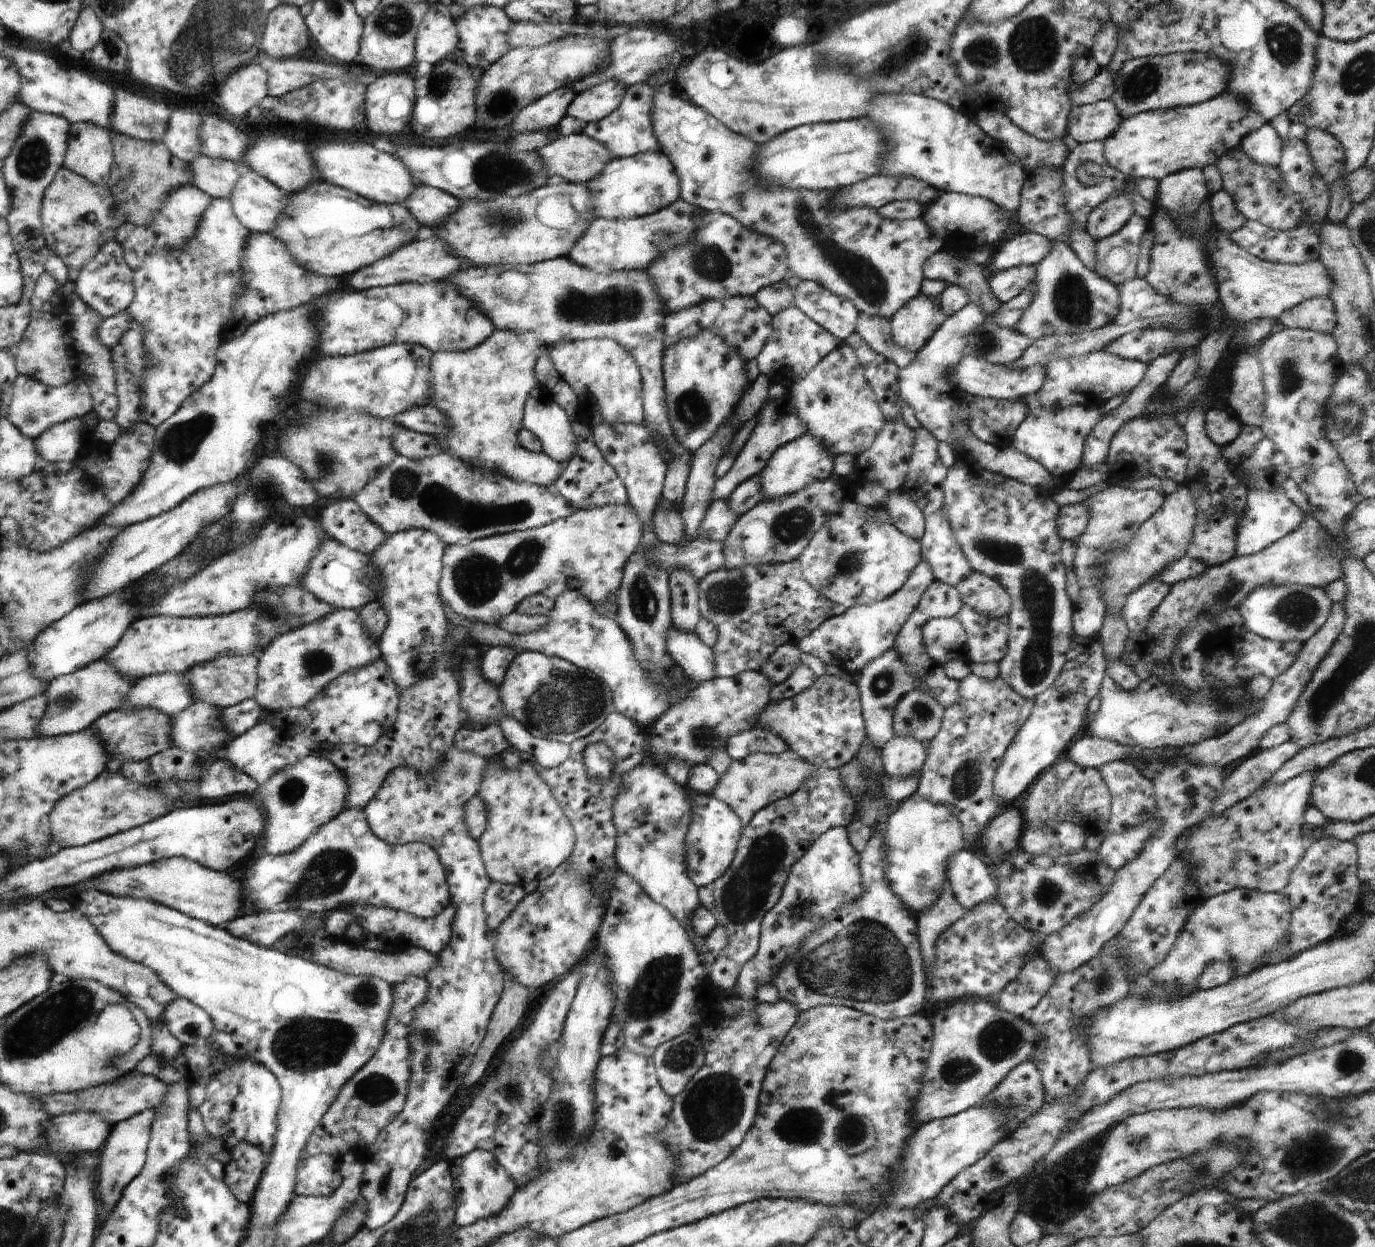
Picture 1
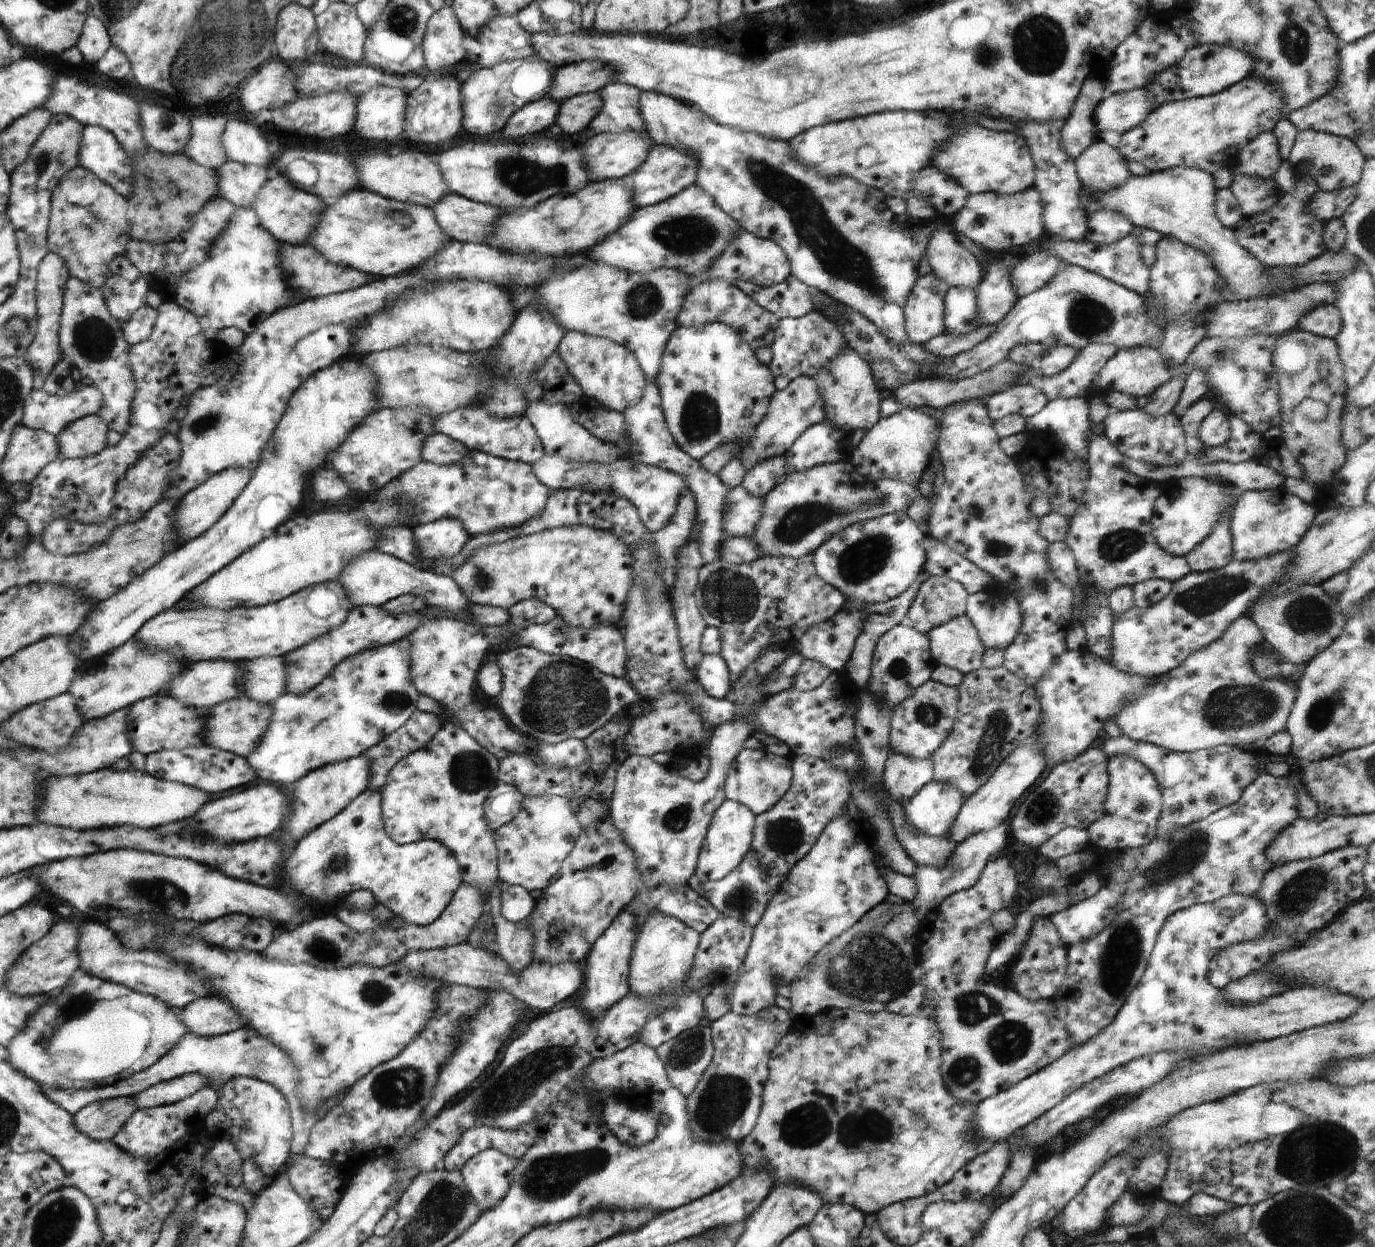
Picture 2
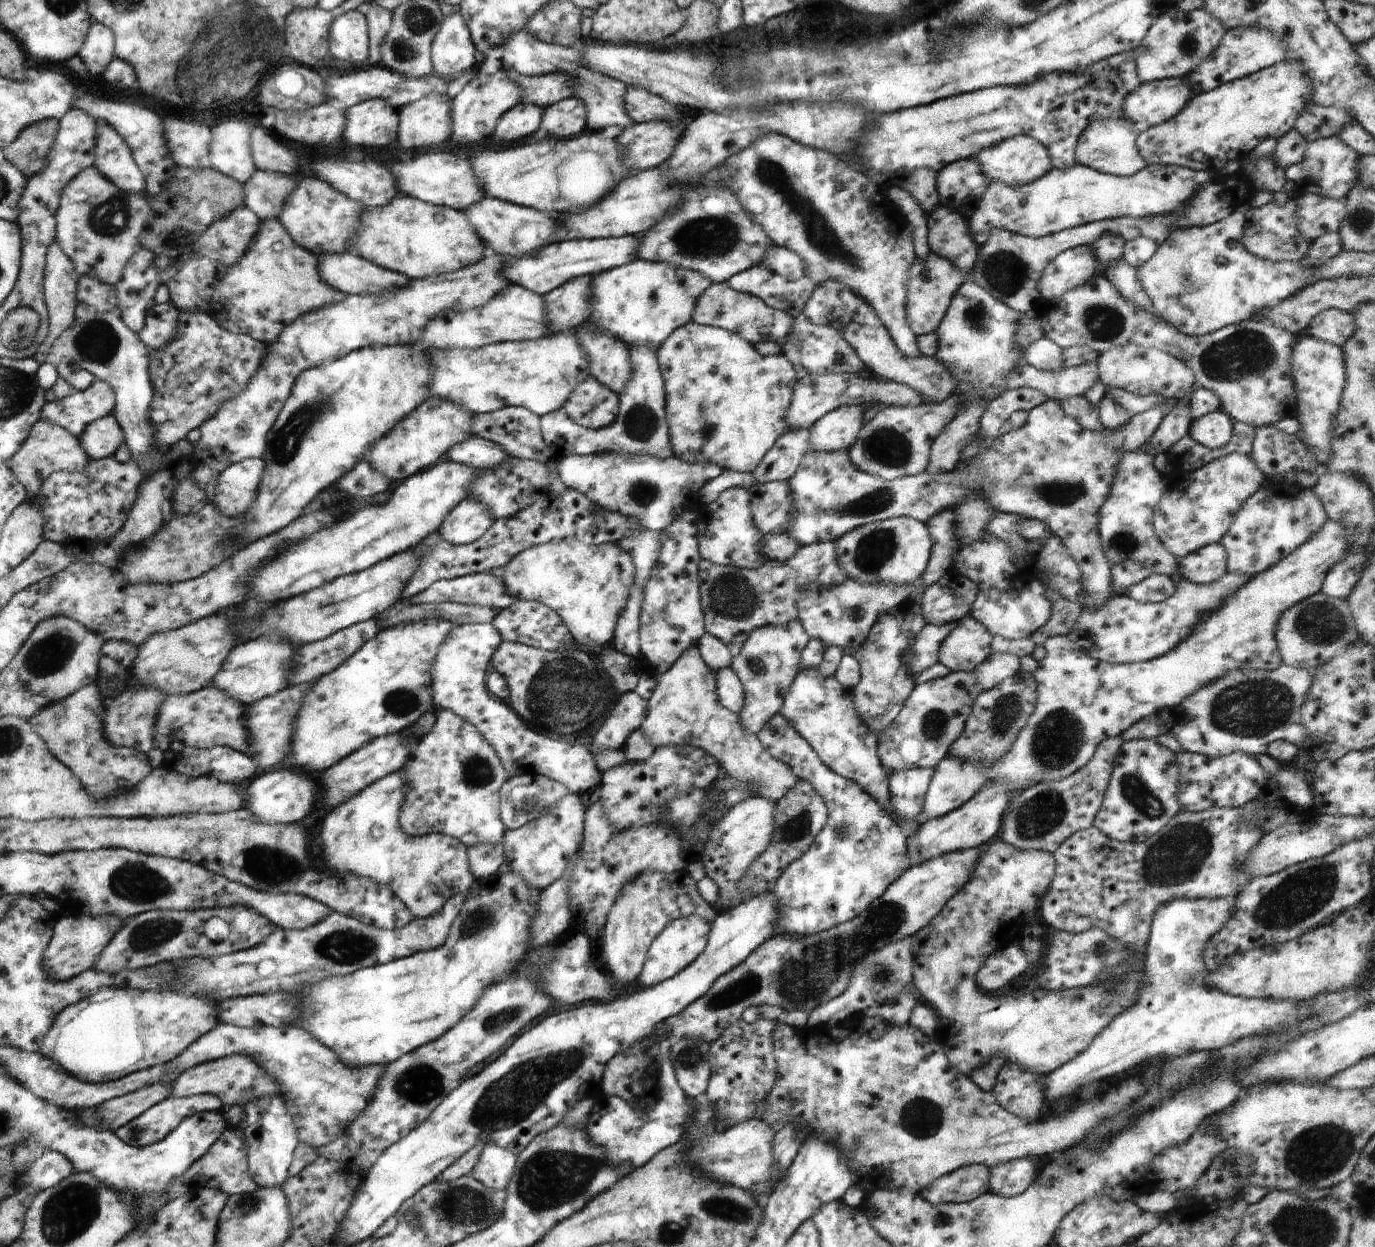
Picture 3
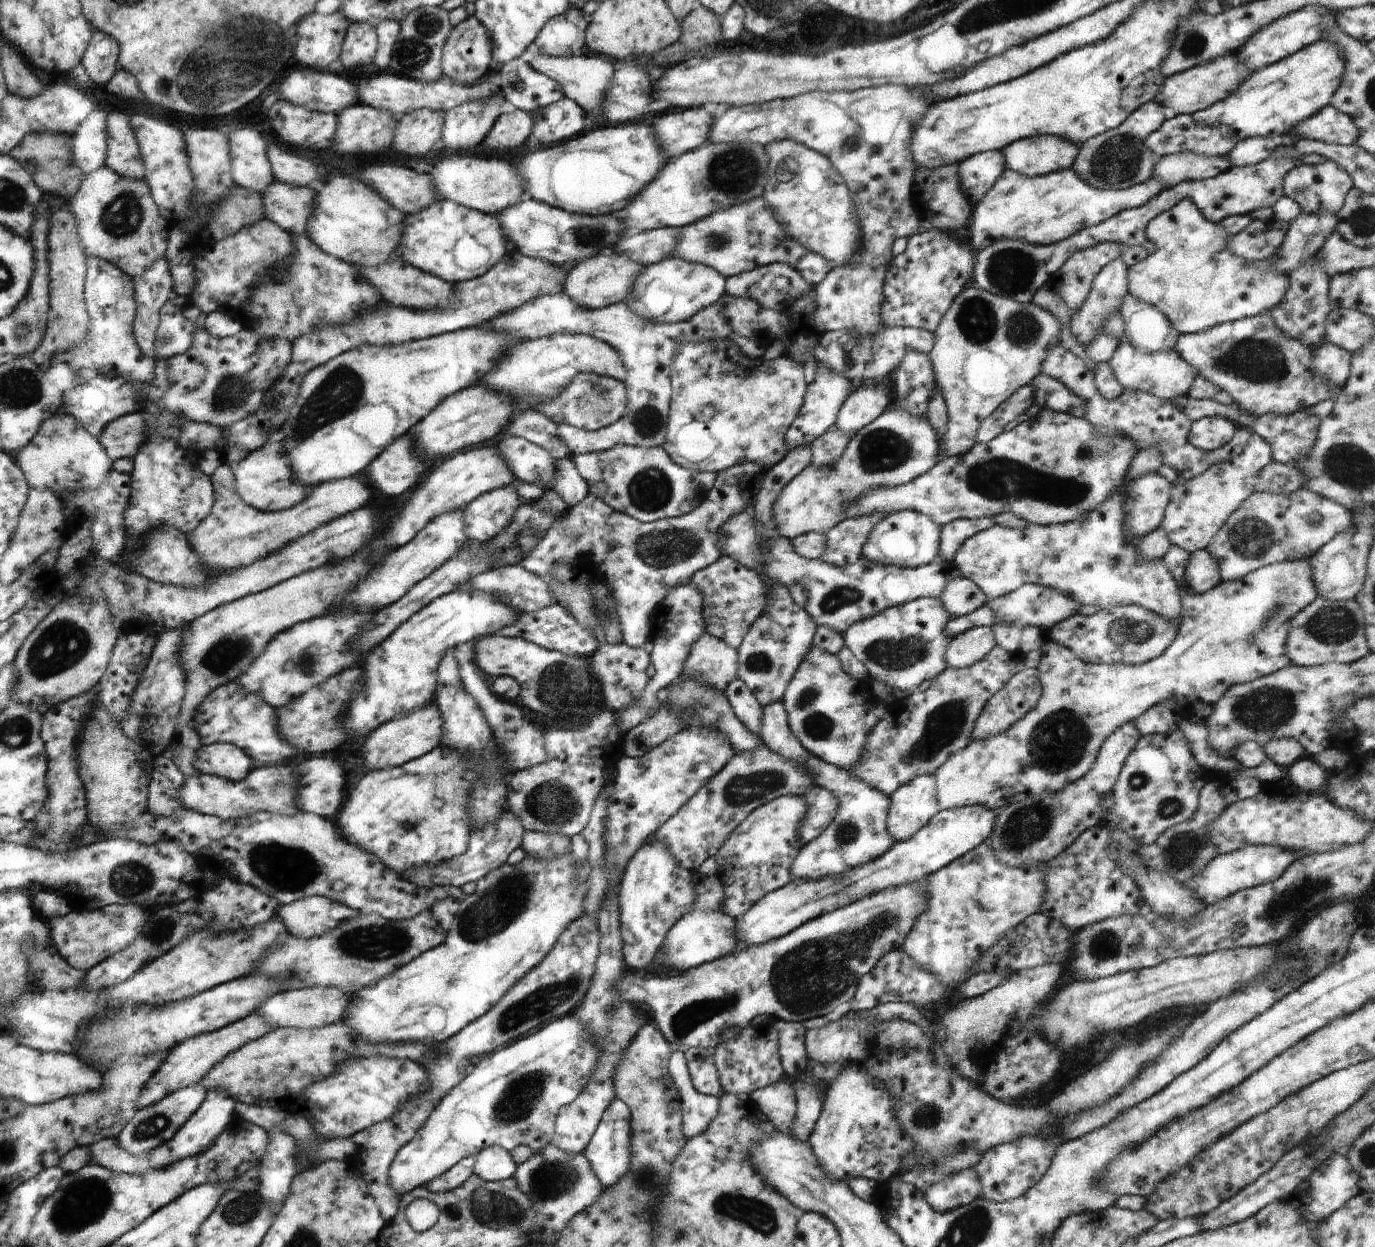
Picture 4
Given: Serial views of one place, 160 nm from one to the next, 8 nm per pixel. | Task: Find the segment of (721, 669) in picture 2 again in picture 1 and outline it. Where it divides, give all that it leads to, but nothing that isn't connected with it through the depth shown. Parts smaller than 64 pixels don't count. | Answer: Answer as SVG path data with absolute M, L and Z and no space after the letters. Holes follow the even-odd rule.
M673 626L669 633L667 647L682 672L690 678L692 683L706 683L715 678L714 649L704 644L694 631L682 632Z

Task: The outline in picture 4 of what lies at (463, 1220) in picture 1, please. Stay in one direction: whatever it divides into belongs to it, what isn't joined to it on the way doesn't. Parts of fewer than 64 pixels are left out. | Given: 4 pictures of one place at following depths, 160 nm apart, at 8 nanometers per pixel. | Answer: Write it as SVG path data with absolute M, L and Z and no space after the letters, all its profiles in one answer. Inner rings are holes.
M498 1145L480 1151L475 1157L474 1173L485 1181L501 1181L510 1178L517 1169L511 1151Z

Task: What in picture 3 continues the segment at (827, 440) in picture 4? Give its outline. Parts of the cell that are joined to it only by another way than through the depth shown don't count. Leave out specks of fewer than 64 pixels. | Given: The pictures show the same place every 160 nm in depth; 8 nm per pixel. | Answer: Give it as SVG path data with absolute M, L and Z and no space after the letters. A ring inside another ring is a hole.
M1047 398L1042 404L1036 405L1032 408L1032 410L1029 410L1029 417L1024 424L1021 424L1009 433L997 436L996 443L992 443L983 453L978 453L977 457L960 461L952 470L946 472L931 473L924 471L917 475L900 477L892 479L891 481L884 480L878 475L871 475L856 470L856 467L851 463L847 451L837 450L828 452L809 449L806 451L806 454L804 454L803 459L800 460L800 464L798 465L796 472L788 481L793 494L793 505L795 508L793 525L791 526L791 532L788 534L792 535L797 540L799 546L804 546L827 540L836 541L843 534L846 534L855 528L876 521L880 522L892 517L910 517L926 524L929 520L932 520L936 515L938 515L940 511L944 511L945 509L954 510L954 507L962 503L968 495L978 492L981 493L993 506L993 508L998 510L1000 513L1014 514L1016 516L1023 517L1024 519L1036 519L1041 523L1045 522L1045 525L1050 532L1054 533L1058 538L1060 538L1060 540L1062 540L1063 545L1066 548L1066 552L1072 555L1072 558L1079 564L1079 567L1083 572L1083 585L1085 586L1085 606L1083 608L1095 609L1096 607L1101 607L1113 594L1111 586L1111 566L1107 561L1107 558L1104 556L1101 545L1101 536L1099 535L1101 508L1110 494L1117 473L1117 468L1119 467L1123 456L1127 453L1143 450L1144 446L1149 442L1151 436L1156 432L1158 426L1160 426L1164 415L1165 412L1161 408L1154 407L1149 411L1131 415L1129 417L1129 421L1124 424L1123 427L1117 429L1105 429L1102 427L1101 429L1088 430L1087 428L1081 427L1080 424L1078 424L1072 417L1069 417L1066 413L1064 413L1058 402L1054 399Z

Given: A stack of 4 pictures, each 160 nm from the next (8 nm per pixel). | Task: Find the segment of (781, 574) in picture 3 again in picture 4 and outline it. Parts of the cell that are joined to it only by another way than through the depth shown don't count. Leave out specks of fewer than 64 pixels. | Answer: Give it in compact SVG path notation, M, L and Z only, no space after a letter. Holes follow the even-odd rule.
M870 513L846 517L824 536L827 549L820 559L836 566L848 566L863 556L862 551L873 527L889 514ZM722 555L716 562L706 568L697 570L691 581L703 594L702 616L706 620L705 630L712 636L726 641L738 650L742 639L749 631L750 625L762 614L767 603L767 580L752 569L746 568L731 556Z

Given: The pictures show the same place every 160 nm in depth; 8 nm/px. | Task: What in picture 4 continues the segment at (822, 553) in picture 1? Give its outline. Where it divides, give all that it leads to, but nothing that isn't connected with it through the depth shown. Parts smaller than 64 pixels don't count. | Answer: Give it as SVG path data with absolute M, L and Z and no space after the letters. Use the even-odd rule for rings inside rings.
M903 510L890 513L877 523L869 533L862 557L883 565L916 568L930 562L939 555L941 525L924 513Z

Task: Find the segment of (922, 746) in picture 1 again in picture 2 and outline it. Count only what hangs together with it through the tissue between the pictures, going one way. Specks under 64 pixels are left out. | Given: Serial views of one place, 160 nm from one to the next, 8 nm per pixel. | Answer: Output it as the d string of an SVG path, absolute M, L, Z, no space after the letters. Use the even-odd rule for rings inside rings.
M891 751L881 784L889 798L903 804L934 777L933 760L911 757Z

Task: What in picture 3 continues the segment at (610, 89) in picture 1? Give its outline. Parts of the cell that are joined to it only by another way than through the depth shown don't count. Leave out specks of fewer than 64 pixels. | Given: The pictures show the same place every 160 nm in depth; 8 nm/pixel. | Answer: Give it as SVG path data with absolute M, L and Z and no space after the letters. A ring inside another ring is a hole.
M575 96L562 99L543 109L540 126L548 136L559 138L575 137L587 125L587 107Z

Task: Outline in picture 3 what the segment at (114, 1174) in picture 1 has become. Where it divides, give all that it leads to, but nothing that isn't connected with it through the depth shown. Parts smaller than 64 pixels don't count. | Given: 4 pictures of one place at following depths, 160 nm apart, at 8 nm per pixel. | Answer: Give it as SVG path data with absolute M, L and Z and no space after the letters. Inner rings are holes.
M210 1093L197 1094L187 1097L168 1097L162 1102L155 1104L142 1115L137 1116L130 1123L123 1124L115 1130L120 1140L127 1142L131 1146L145 1147L166 1138L168 1134L175 1130L184 1119L199 1112L223 1110L224 1104L219 1097Z

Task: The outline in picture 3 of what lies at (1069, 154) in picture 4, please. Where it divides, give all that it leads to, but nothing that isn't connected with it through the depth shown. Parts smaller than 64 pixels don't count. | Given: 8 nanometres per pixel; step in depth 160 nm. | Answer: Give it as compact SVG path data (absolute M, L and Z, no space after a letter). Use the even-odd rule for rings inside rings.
M1016 135L1003 140L990 148L985 148L974 157L980 164L982 172L992 181L1009 185L1026 184L1044 176L1053 169L1051 156L1047 148L1028 135Z

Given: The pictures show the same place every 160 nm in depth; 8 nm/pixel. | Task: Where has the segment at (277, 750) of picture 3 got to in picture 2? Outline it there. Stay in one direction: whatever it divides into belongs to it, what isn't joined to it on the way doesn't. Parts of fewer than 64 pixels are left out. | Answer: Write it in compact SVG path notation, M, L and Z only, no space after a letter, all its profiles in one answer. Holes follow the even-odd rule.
M246 697L220 703L207 709L207 740L205 744L246 758L261 742L271 724L272 716L273 706L271 703L261 703Z

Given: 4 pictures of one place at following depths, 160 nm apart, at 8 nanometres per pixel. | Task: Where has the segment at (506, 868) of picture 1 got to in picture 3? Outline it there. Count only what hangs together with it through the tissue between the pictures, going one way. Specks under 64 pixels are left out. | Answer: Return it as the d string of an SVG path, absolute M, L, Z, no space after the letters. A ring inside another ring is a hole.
M568 794L546 816L533 820L517 829L507 829L503 835L505 858L510 871L516 871L524 877L534 890L544 890L564 876L568 863L580 850L583 842L583 828L586 821L586 809L578 794Z

